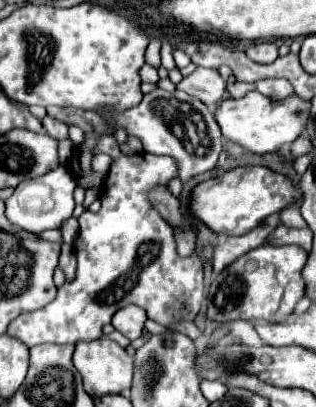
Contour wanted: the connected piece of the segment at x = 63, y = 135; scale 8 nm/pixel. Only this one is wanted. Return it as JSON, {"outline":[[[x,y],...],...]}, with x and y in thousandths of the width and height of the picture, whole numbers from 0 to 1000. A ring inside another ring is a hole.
{"outline":[[[155,283],[136,292],[136,312],[142,312],[142,327],[149,332],[161,332],[174,346],[206,346],[206,342],[218,342],[218,317],[212,317],[212,307],[206,302],[193,302],[193,297],[180,297],[180,292],[161,292]]]}

